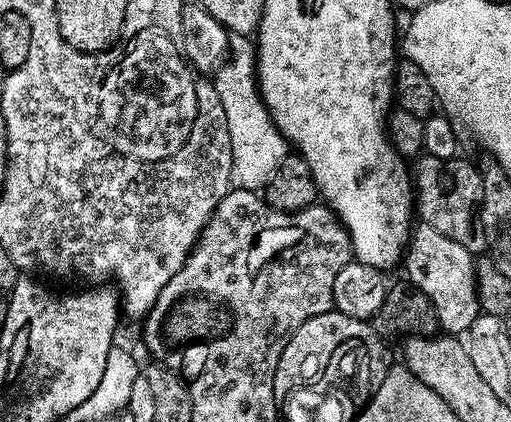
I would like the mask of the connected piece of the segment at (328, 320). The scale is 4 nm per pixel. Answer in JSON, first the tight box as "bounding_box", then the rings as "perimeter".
{"bounding_box":[274,309,373,402],"perimeter":[[[336,309],[327,310],[312,316],[298,328],[282,350],[278,358],[278,364],[274,372],[274,396],[278,402],[282,402],[294,391],[304,386],[312,385],[323,377],[324,370],[332,358],[332,354],[338,346],[350,340],[350,338],[367,338],[373,333],[371,323],[367,319],[346,316]]]}

